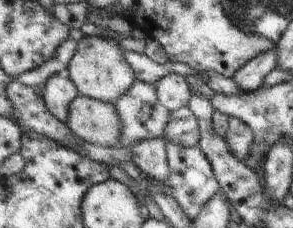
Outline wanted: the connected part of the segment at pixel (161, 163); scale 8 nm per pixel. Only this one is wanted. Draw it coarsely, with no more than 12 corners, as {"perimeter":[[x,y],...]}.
{"perimeter":[[152,139],[128,147],[134,165],[156,183],[172,175],[168,145]]}

